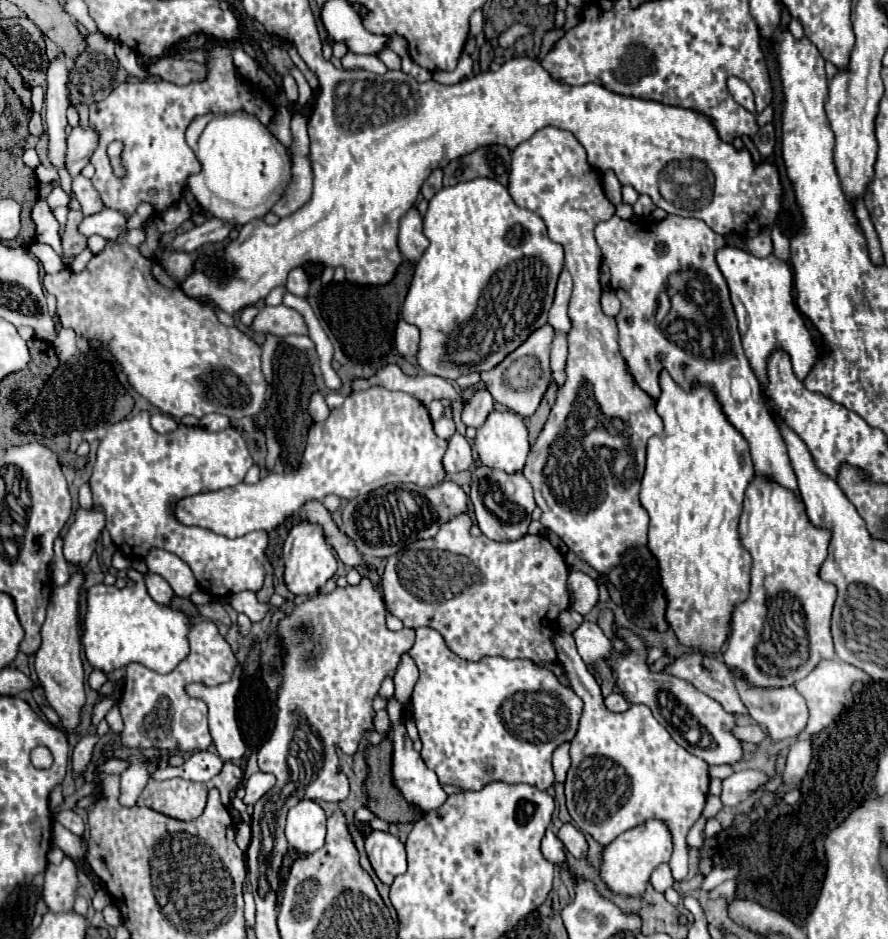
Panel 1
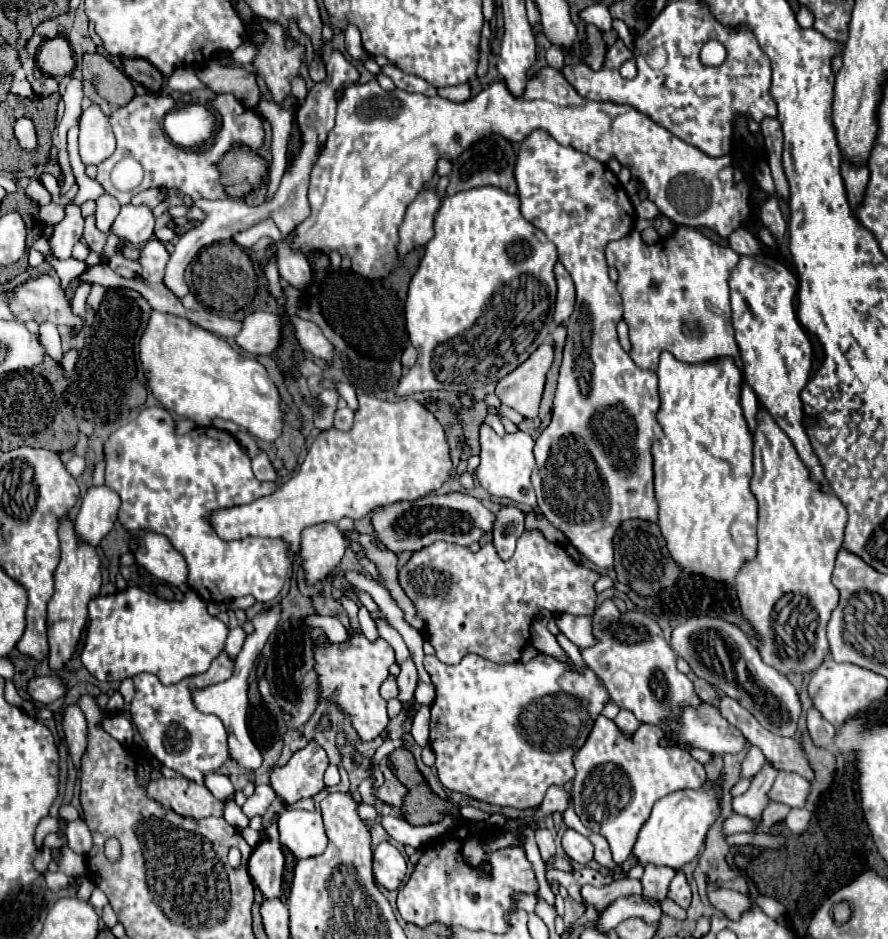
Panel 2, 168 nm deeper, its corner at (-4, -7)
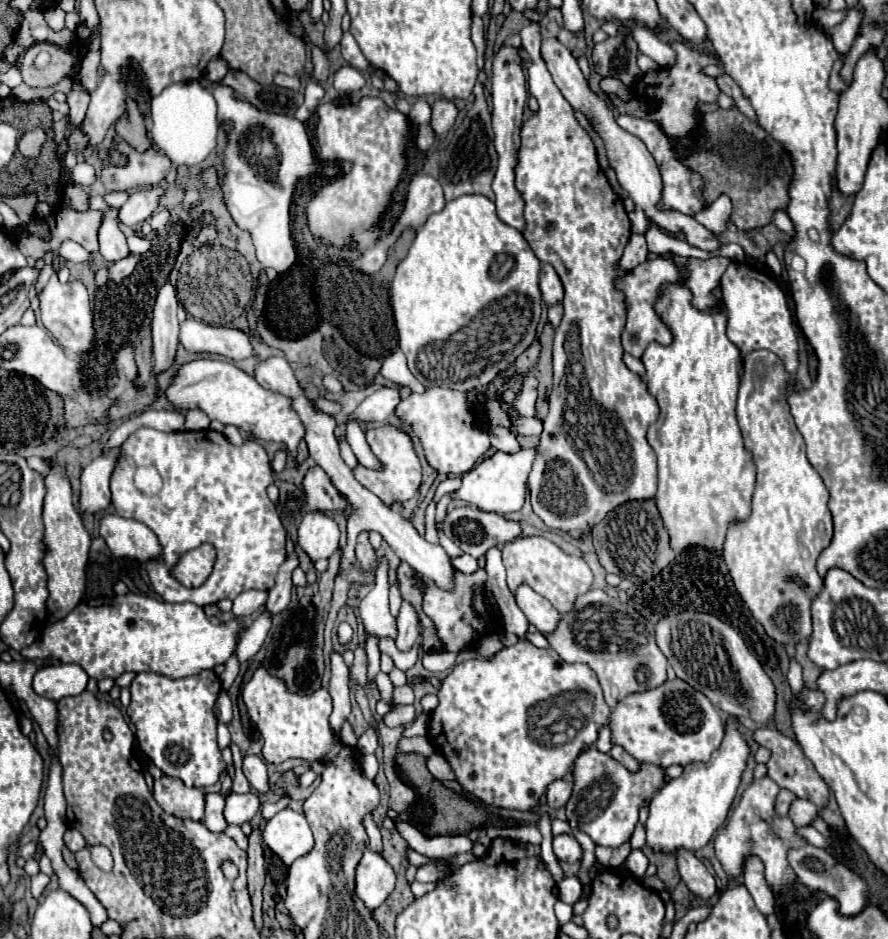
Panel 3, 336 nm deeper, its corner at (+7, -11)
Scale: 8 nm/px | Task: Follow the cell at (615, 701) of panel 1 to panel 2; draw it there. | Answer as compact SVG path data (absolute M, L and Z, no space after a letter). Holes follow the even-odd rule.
M620 710L618 716L614 718L614 722L616 722L616 726L618 726L624 734L628 734L628 736L640 726L640 722L636 720L636 716L632 716L632 712L628 712L628 710Z

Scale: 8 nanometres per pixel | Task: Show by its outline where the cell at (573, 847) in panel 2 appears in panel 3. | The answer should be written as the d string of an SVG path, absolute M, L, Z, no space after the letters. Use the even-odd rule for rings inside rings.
M561 834L553 838L553 852L559 858L559 862L569 862L569 864L579 862L583 856L579 842L569 834Z

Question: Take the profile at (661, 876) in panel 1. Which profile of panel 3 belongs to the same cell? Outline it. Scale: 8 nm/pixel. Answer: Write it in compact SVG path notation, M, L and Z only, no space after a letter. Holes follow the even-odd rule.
M631 850L631 854L625 858L625 866L629 866L631 872L647 872L649 860L641 850Z

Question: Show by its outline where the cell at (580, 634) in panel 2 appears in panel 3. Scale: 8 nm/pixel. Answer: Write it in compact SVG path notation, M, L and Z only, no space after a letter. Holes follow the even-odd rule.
M521 584L515 592L515 600L517 606L521 608L521 612L525 612L529 624L533 624L539 632L553 632L559 624L559 612L549 604L549 600L545 600L541 594L533 592L533 588L529 588L529 584Z

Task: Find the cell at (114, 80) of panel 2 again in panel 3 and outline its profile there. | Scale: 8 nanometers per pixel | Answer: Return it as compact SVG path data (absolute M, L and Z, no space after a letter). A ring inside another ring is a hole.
M129 98L129 102L127 102L127 114L123 118L119 118L119 122L117 122L117 134L137 152L145 152L145 150L153 148L153 142L147 136L145 120L133 98Z

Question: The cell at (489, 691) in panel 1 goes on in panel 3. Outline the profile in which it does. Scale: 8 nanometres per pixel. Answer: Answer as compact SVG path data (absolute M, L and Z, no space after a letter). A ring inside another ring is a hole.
M523 640L497 652L493 660L471 658L459 662L443 680L437 696L439 706L431 714L429 734L437 750L449 760L457 782L481 802L511 810L535 806L547 786L563 778L577 756L595 744L599 728L609 718L599 680L587 664L567 664L555 650L541 650Z

